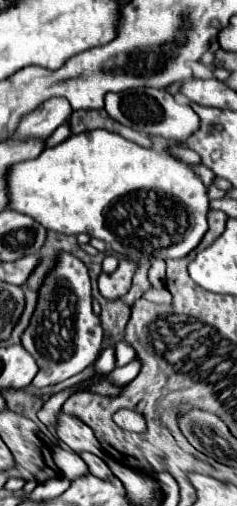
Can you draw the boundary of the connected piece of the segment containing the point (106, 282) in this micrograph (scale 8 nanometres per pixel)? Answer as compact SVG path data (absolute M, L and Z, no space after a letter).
M120 261L118 269L114 273L110 273L110 275L102 273L100 279L98 279L100 295L110 299L110 301L120 299L122 295L126 295L128 289L130 289L130 283L132 283L134 269L136 269L136 263L132 263L132 261Z

